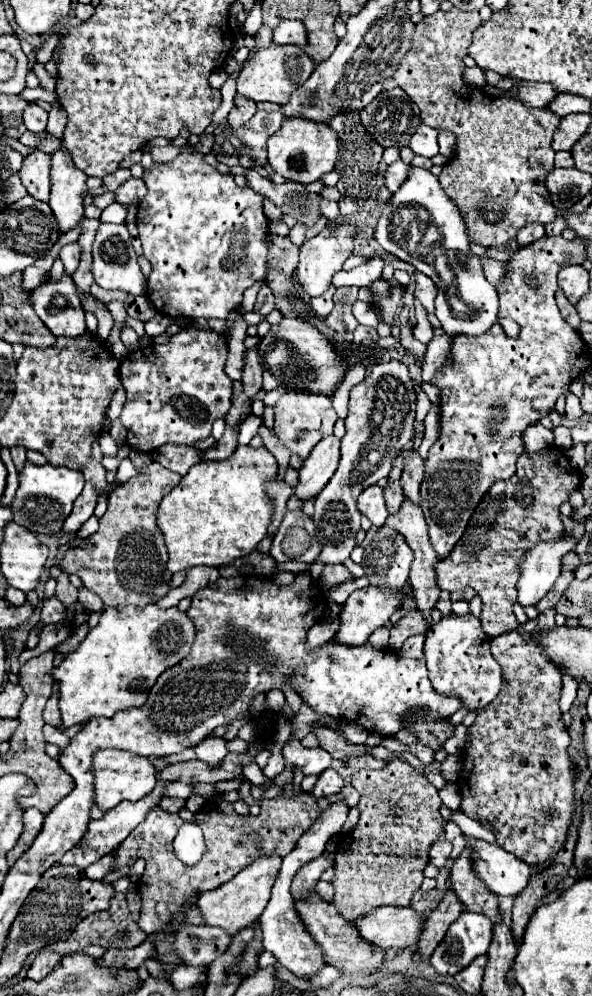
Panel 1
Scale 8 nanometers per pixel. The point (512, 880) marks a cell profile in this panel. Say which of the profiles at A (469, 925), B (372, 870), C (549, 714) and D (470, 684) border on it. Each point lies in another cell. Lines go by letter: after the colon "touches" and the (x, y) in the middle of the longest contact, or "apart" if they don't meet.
A: apart
B: apart
C: touches (516, 856)
D: apart

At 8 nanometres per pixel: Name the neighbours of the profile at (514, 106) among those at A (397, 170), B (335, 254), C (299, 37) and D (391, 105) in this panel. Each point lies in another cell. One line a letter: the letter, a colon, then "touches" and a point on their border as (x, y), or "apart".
A: apart
B: apart
C: apart
D: touches (413, 102)

